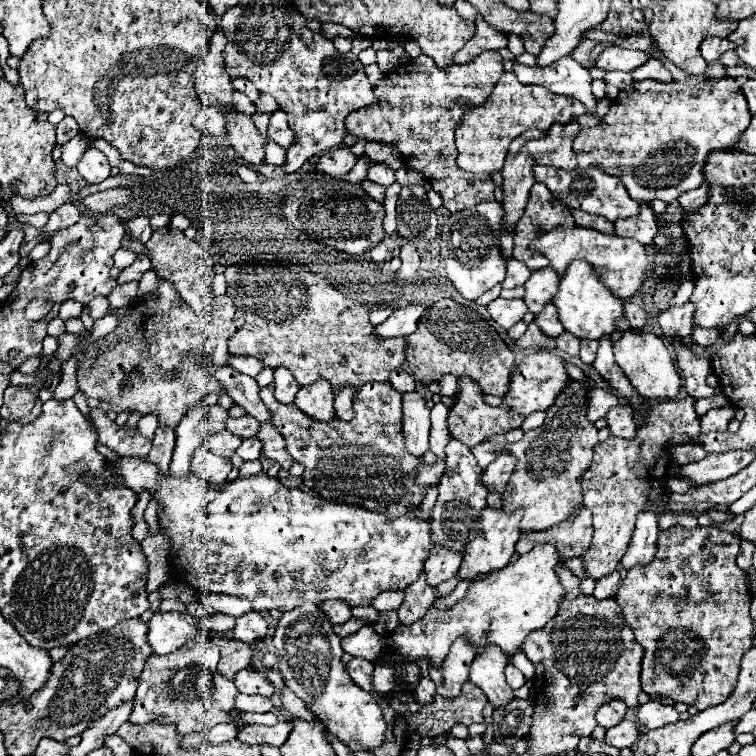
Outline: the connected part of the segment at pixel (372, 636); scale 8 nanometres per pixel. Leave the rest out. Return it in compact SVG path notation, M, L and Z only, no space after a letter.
M364 625L354 635L342 639L344 653L352 657L364 657L368 661L378 661L384 655L384 637L378 635L370 625Z

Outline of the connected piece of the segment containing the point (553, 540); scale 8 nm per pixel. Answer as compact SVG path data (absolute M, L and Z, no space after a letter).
M584 507L572 521L564 521L540 533L524 533L516 545L516 553L528 553L538 543L548 543L558 549L558 559L568 561L574 557L582 557L586 547L590 547L592 539L592 515Z

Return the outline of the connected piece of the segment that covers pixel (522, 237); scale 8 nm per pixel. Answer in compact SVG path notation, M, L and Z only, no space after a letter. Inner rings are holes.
M536 183L530 191L528 205L524 209L524 215L518 219L514 229L514 259L522 261L530 271L538 271L548 267L548 261L542 253L530 249L530 241L540 235L542 231L552 231L554 227L564 225L565 219L571 217L571 226L574 226L574 218L570 209L548 191L546 185Z

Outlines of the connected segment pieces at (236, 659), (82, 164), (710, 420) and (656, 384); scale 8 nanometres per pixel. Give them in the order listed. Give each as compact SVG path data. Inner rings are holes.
M242 649L240 653L232 653L232 655L222 655L220 659L220 665L218 665L218 671L228 677L228 679L234 679L236 675L236 669L240 667L246 667L250 663L250 649Z
M88 147L78 161L78 173L86 183L100 183L110 175L110 163L102 151Z
M726 405L722 409L712 409L708 411L704 417L700 417L700 425L702 425L702 433L710 433L710 431L726 431L728 423L734 419L734 407Z
M626 331L616 343L614 343L614 355L616 355L616 363L622 367L624 375L630 379L630 383L634 385L634 389L646 397L646 399L676 399L678 391L680 391L680 375L678 369L672 361L672 355L666 347L666 343L652 335L652 333L634 333L634 331Z

